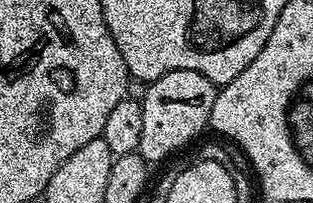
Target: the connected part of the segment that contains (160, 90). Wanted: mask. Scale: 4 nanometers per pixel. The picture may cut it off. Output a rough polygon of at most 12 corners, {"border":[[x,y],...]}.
{"border":[[173,70],[141,96],[138,153],[161,163],[210,125],[217,85]]}

